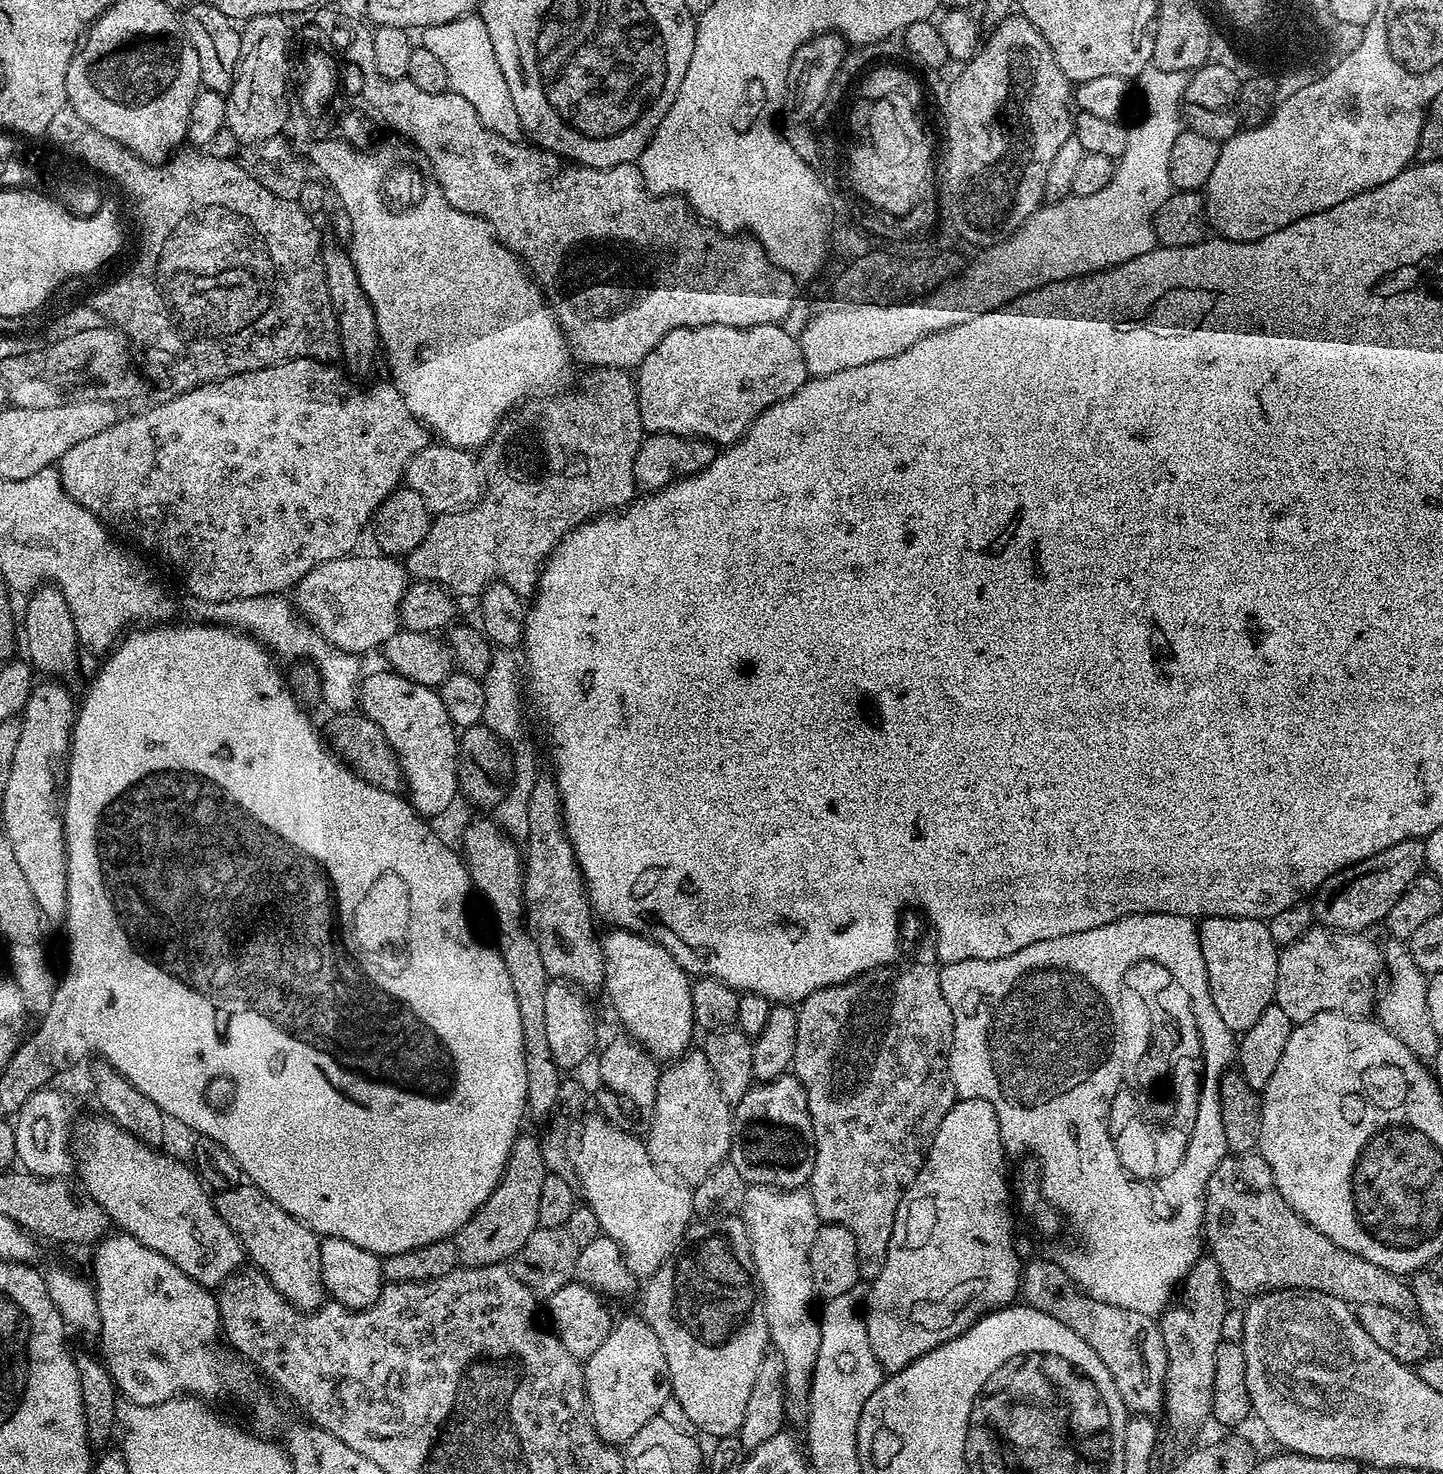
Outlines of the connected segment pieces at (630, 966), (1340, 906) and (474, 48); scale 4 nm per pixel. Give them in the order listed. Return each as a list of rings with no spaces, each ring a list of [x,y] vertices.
[[[612,930],[608,937],[603,937],[604,946],[604,986],[603,991],[608,992],[608,1000],[616,1011],[618,1019],[624,1023],[623,1031],[631,1039],[655,1056],[657,1061],[671,1062],[677,1056],[689,1051],[694,1033],[692,1019],[692,986],[690,977],[678,962],[674,962],[672,955],[655,940],[631,930]]]
[[[1403,840],[1390,850],[1382,850],[1382,854],[1366,858],[1349,868],[1343,868],[1338,874],[1334,874],[1320,888],[1317,888],[1311,897],[1312,914],[1317,925],[1326,928],[1336,928],[1339,932],[1364,932],[1372,928],[1376,923],[1387,921],[1390,914],[1390,906],[1398,902],[1400,895],[1414,882],[1416,876],[1425,871],[1426,850],[1424,849],[1424,840]]]
[[[469,14],[454,22],[430,26],[423,29],[422,36],[423,48],[431,50],[446,65],[451,91],[462,94],[462,98],[474,106],[478,118],[482,118],[487,128],[511,140],[520,140],[522,129],[518,110],[514,110],[510,86],[506,86],[506,78],[502,78],[502,66],[498,66],[498,58],[494,58],[494,45],[479,15]]]

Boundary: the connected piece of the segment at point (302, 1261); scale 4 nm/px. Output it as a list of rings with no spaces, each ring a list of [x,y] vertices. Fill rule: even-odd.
[[[240,1182],[236,1187],[217,1191],[214,1203],[222,1222],[234,1230],[244,1247],[245,1257],[270,1278],[274,1290],[282,1294],[301,1312],[310,1312],[325,1303],[326,1293],[322,1282],[321,1237],[296,1220],[282,1206],[278,1206],[262,1190],[250,1182]]]

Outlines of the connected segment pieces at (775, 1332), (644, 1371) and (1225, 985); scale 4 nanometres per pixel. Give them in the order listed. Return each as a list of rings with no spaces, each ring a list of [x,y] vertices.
[[[767,1184],[748,1186],[742,1219],[748,1227],[756,1282],[764,1298],[768,1339],[784,1363],[784,1414],[791,1423],[793,1420],[803,1425],[808,1418],[808,1395],[812,1389],[812,1371],[818,1362],[820,1345],[820,1321],[816,1308],[818,1297],[814,1278],[810,1274],[810,1246],[814,1246],[814,1234],[822,1221],[816,1213],[811,1191],[804,1188],[770,1188]]]
[[[636,1316],[617,1319],[606,1342],[584,1364],[584,1389],[588,1392],[592,1424],[597,1434],[613,1446],[627,1445],[646,1422],[659,1417],[662,1402],[672,1396],[662,1342],[658,1342],[658,1334],[654,1334],[647,1320]]]
[[[1206,916],[1199,921],[1198,931],[1214,1010],[1218,1010],[1229,1030],[1243,1034],[1262,1018],[1262,1010],[1276,999],[1281,949],[1270,938],[1267,923],[1262,920]]]

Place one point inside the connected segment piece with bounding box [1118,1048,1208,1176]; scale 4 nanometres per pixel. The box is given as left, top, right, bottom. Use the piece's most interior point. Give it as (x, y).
(1192, 1068)

